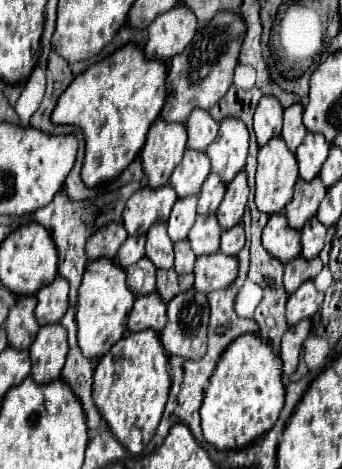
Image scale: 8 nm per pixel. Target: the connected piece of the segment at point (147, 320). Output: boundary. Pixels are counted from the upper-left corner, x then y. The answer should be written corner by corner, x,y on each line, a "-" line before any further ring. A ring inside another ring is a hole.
150,293
136,297
128,319
128,329
130,331
154,329
156,333
160,333
164,325
166,325
166,303
160,299
160,295

